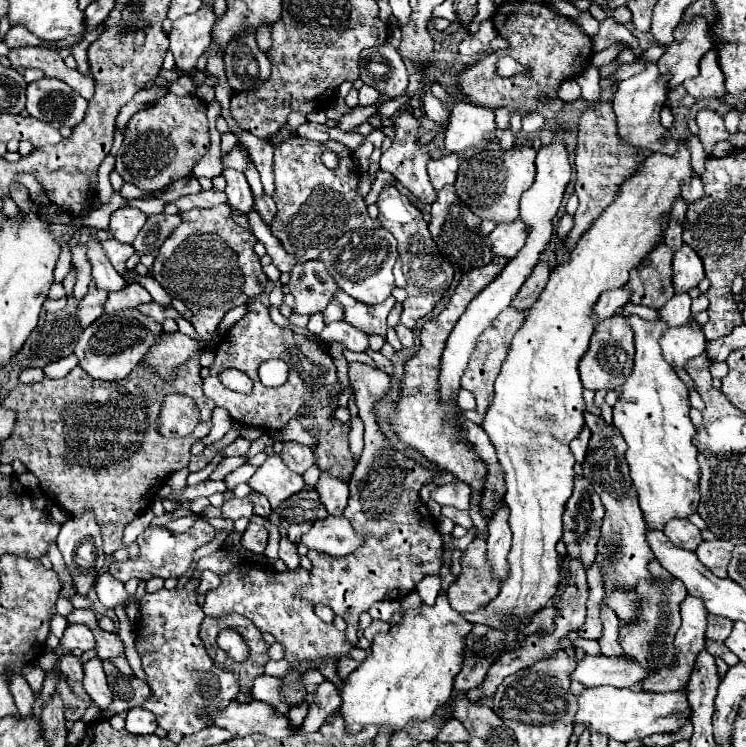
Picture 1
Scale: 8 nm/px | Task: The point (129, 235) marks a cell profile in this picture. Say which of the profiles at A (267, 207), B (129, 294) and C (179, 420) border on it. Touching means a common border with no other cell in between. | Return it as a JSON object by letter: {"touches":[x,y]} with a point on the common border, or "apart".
{"A":"apart","B":"apart","C":"apart"}

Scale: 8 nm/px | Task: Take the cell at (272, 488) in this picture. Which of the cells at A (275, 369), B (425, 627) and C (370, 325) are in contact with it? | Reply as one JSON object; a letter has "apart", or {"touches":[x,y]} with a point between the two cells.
{"A":"apart","B":"apart","C":"apart"}

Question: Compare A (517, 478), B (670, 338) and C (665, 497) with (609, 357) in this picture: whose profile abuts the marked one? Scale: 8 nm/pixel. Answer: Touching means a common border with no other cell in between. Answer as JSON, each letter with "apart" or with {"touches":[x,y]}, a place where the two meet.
{"A":{"touches":[582,357]},"B":"apart","C":{"touches":[633,350]}}

